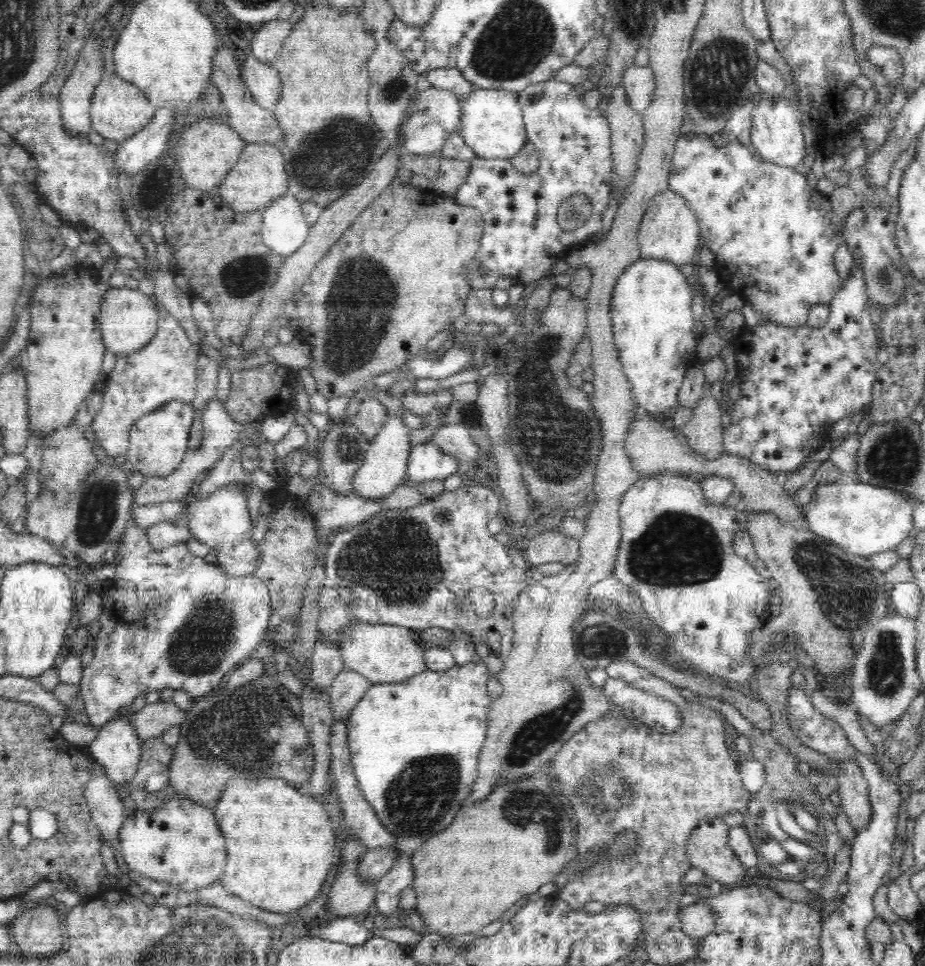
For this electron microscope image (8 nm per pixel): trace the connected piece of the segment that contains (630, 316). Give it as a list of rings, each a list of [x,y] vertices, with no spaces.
[[[641,257],[622,272],[612,292],[613,338],[623,372],[627,375],[632,394],[640,408],[655,416],[677,404],[686,372],[700,364],[696,353],[700,336],[696,331],[697,321],[692,313],[693,294],[686,282],[688,279],[677,264]]]

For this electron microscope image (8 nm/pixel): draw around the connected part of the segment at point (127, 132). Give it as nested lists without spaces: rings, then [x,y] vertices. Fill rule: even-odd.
[[[116,74],[109,79],[102,79],[91,98],[92,128],[104,139],[117,141],[119,144],[140,132],[152,120],[154,112],[156,108],[150,104],[141,89]]]

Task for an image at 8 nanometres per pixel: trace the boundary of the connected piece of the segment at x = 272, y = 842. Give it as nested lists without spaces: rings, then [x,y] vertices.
[[[259,777],[260,780],[234,778],[225,784],[220,799],[213,804],[214,819],[222,828],[226,844],[226,864],[219,883],[255,907],[277,913],[295,912],[314,899],[326,882],[332,866],[339,859],[336,833],[318,798],[300,794],[282,778]]]

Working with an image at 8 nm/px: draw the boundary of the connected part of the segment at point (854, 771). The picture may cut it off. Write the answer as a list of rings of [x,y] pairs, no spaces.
[[[840,762],[838,770],[839,788],[835,799],[858,834],[869,826],[873,812],[868,783],[864,780],[862,769],[855,762]]]

